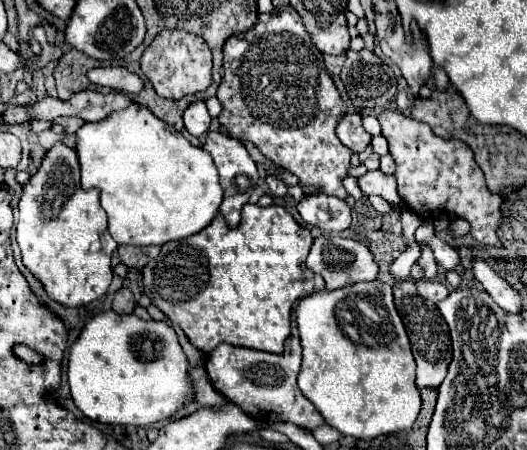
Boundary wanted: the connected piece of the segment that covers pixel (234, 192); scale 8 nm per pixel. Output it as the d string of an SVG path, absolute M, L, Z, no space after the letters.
M220 131L206 133L206 141L204 141L202 149L212 155L212 159L216 163L216 167L218 167L218 173L220 173L220 185L224 189L224 201L220 205L220 213L228 221L228 227L236 227L240 223L240 211L242 211L242 207L248 203L252 191L256 189L258 167L252 161L252 157L248 155L244 143L240 143L234 137L228 137L228 135L220 133Z

